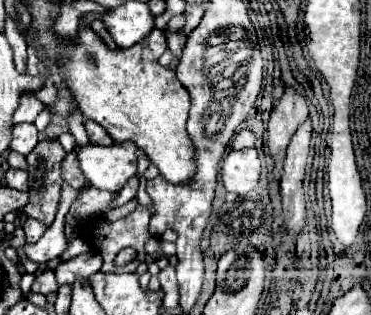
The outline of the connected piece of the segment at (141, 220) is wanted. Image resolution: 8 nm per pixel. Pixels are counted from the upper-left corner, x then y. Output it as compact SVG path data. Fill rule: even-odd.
M137 207L133 213L129 213L127 217L109 223L109 221L101 221L101 217L93 219L93 237L85 237L93 243L93 249L97 249L103 257L103 267L99 273L113 273L113 275L121 275L121 273L135 273L137 265L143 263L145 259L145 243L151 239L149 233L149 219L151 213L147 211L147 207ZM123 247L135 247L137 249L137 259L131 261L125 267L113 267L113 259L115 255L123 249Z

